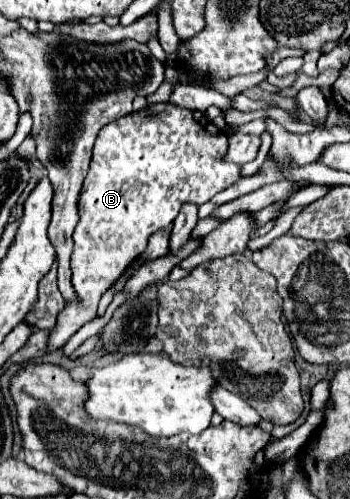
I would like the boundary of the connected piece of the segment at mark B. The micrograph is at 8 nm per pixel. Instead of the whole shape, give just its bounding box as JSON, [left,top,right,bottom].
[46,102,240,352]

